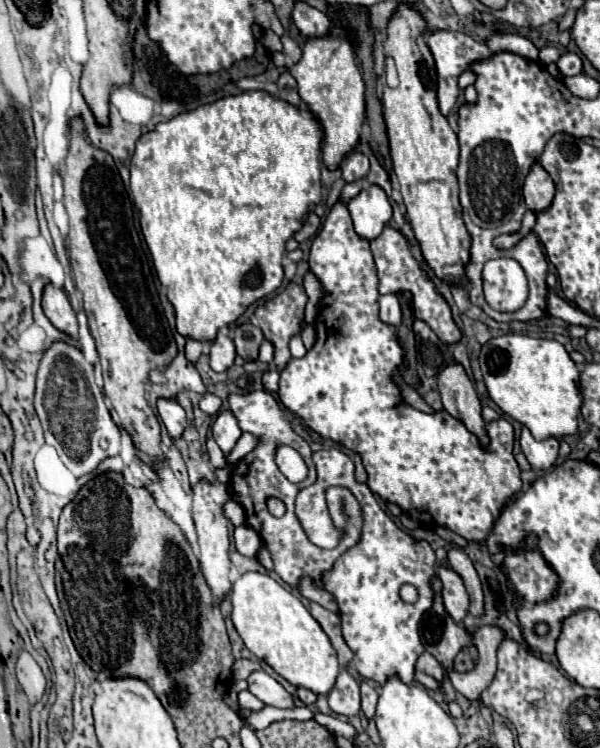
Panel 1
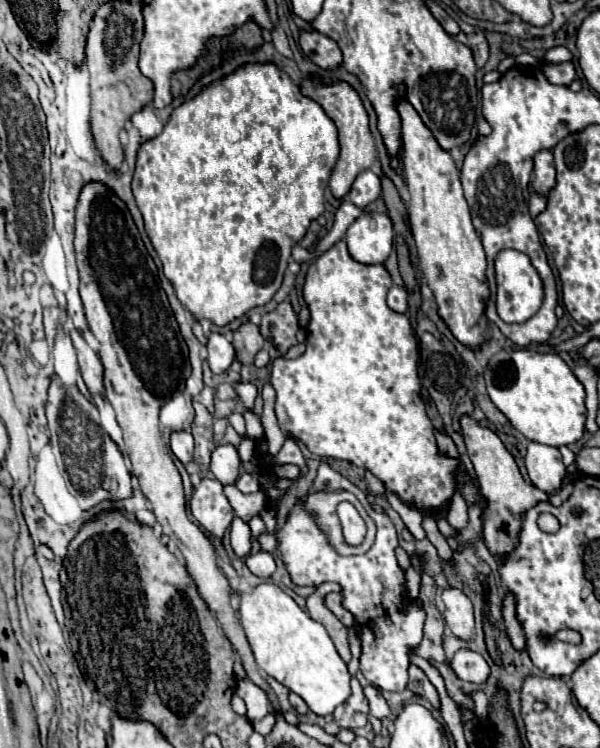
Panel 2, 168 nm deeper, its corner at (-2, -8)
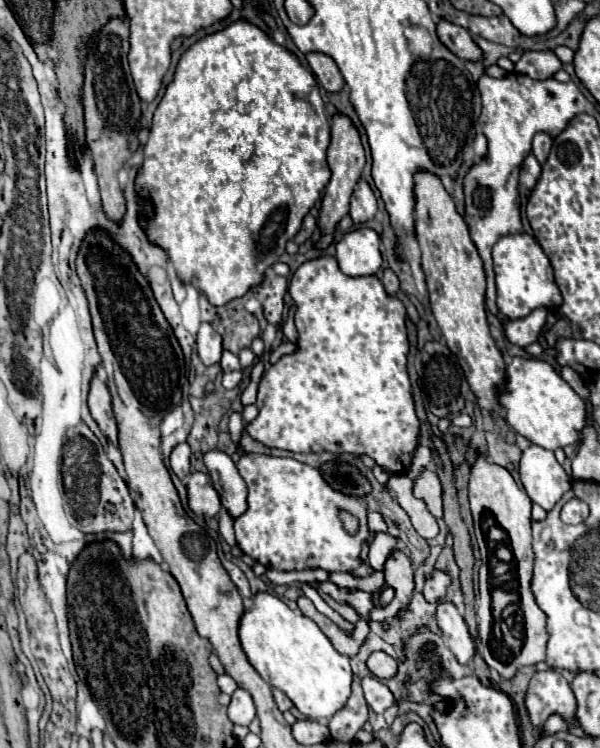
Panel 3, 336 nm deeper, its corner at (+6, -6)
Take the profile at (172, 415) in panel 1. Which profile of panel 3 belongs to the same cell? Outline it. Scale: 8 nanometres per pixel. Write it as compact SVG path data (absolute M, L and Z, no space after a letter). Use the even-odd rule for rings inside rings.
M179 444L171 452L171 468L173 468L173 472L177 474L179 480L183 480L189 474L189 466L191 466L189 458L191 458L191 452L189 452L187 444Z

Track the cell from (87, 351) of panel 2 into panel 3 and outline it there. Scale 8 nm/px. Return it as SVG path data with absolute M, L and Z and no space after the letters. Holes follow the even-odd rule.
M97 376L93 378L91 390L89 390L89 410L93 420L99 424L101 432L117 448L117 422L111 408L111 394Z

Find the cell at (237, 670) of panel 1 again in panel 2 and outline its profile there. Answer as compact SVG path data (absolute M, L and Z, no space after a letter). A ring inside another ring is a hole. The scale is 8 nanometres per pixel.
M266 677L266 680L271 689L276 694L279 703L281 703L281 708L284 711L289 711L291 709L291 705L288 700L289 690L271 677Z

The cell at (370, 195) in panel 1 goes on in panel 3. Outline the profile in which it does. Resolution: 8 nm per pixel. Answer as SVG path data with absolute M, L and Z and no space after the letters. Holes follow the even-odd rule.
M361 228L345 234L337 242L337 264L347 276L373 276L381 268L381 238L371 228Z

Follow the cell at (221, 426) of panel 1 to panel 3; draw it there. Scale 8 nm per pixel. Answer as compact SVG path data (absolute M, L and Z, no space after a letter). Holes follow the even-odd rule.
M219 450L207 452L203 460L209 468L209 476L221 498L223 508L229 512L233 520L239 518L247 510L247 484L243 484L243 478L239 476L235 462Z

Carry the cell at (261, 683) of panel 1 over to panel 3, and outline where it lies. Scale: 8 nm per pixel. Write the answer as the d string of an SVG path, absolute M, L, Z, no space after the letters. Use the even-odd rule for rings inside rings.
M237 688L231 696L231 704L227 706L227 716L233 724L241 724L241 726L249 726L251 720L255 718L255 704L249 692Z

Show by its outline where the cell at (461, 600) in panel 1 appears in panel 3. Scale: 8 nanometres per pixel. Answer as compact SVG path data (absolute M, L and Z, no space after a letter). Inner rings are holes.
M439 604L437 622L441 628L443 640L449 646L449 650L455 654L457 662L467 664L475 656L475 644L463 616L457 612L453 604Z

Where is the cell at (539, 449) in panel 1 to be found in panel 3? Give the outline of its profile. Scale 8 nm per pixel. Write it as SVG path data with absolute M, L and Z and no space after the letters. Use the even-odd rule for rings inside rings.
M529 446L523 452L519 476L527 496L547 512L573 486L573 478L555 460L555 454L541 446Z

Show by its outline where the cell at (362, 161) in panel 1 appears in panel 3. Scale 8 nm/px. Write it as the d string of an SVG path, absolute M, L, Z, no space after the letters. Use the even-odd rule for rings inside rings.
M359 180L353 196L351 196L351 210L349 216L355 224L365 224L377 212L377 200L371 186L365 180Z

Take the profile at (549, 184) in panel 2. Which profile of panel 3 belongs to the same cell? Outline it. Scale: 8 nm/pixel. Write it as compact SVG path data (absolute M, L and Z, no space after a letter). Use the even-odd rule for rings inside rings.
M537 132L535 134L535 138L533 138L533 154L537 156L537 160L541 164L545 164L547 154L551 150L551 144L553 144L553 138L549 134L545 134L545 132Z

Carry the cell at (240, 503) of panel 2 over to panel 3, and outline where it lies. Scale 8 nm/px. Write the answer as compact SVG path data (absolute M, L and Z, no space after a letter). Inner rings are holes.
M221 510L221 514L219 514L219 532L221 532L221 536L225 538L225 542L227 542L229 546L235 546L233 520L231 520L231 516L227 514L227 510Z

